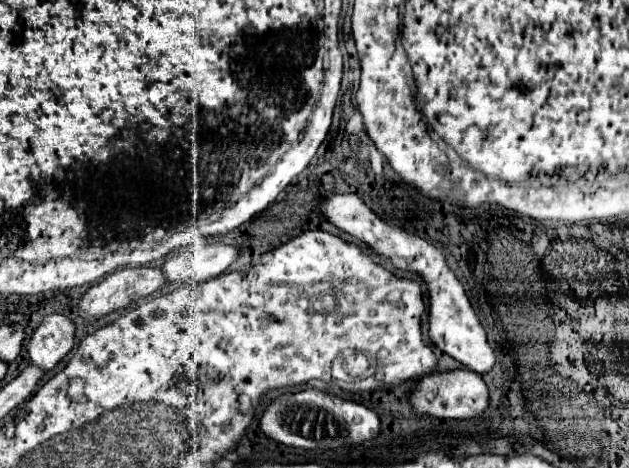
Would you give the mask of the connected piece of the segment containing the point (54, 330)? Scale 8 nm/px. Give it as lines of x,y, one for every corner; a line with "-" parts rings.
60,313
48,315
34,331
28,343
30,361
50,371
72,351
74,335
76,335
76,323
70,317

